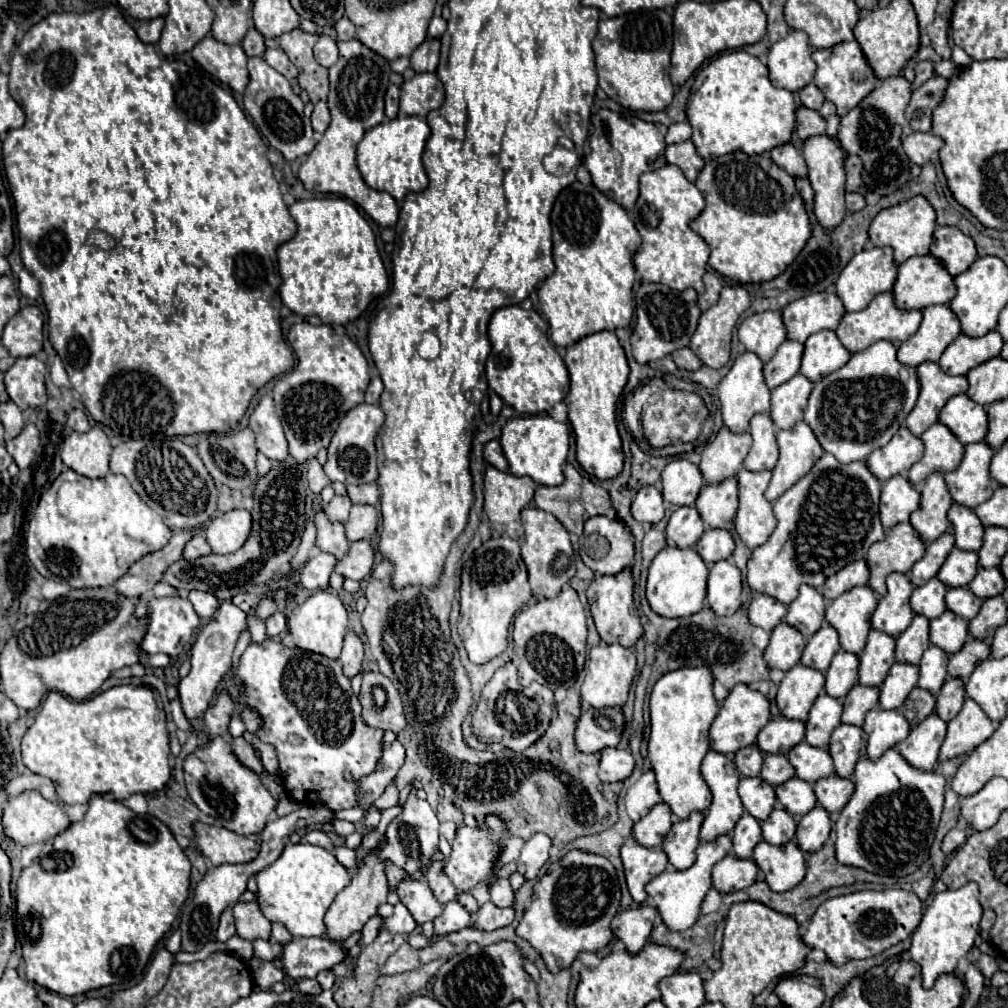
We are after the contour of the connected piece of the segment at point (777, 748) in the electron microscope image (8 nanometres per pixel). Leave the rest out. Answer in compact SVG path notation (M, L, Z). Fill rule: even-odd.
M772 720L768 722L756 740L756 746L764 754L788 754L798 742L804 740L804 722L800 720Z

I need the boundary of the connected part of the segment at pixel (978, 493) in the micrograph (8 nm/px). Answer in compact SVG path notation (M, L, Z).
M986 442L968 444L958 470L944 474L952 500L966 508L976 508L988 500L994 492L992 478L988 476L988 460L992 460L992 448Z

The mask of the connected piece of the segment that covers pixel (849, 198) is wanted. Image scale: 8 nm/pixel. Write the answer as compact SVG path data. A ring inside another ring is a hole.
M856 192L846 194L846 208L848 208L848 212L858 212L858 210L862 210L864 206L866 206L864 196L860 196L860 194L856 194Z

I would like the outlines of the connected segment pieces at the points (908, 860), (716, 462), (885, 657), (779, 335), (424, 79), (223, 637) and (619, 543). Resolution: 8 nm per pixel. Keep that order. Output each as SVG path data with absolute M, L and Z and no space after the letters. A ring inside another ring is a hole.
M894 748L878 762L860 758L852 780L856 790L834 824L836 860L878 876L904 878L916 872L928 860L928 846L934 842L946 780L936 772L916 772Z
M722 428L714 442L706 444L702 452L702 462L698 468L706 484L720 484L726 478L736 476L750 446L750 434L732 434L728 432L728 428Z
M872 630L864 648L864 654L860 654L860 668L858 668L858 682L862 686L878 688L884 682L884 676L888 674L888 668L894 664L894 638Z
M768 310L744 318L738 326L738 340L746 352L754 352L762 362L768 362L786 340L780 312Z
M422 72L400 86L400 112L406 116L426 116L444 102L444 86L436 74Z
M224 602L220 606L220 612L212 618L212 622L200 630L200 634L192 646L192 654L190 654L192 670L178 684L178 700L182 702L182 712L190 722L204 716L208 704L212 702L212 698L216 694L216 688L220 686L222 676L226 674L226 670L232 664L232 652L234 652L236 640L244 628L246 628L246 614L232 602Z
M606 516L590 518L584 524L578 546L582 562L596 574L614 576L634 562L632 534L620 520Z

